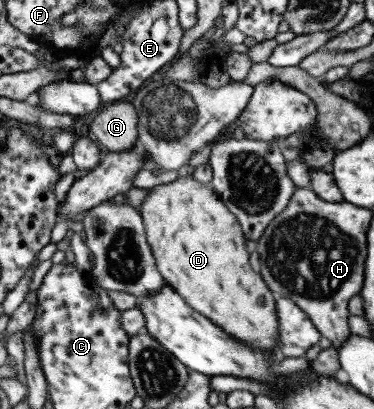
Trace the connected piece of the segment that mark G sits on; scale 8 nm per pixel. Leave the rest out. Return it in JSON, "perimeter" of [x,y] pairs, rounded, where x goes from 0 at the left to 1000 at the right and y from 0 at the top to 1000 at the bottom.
{"perimeter":[[[345,244],[283,257],[238,313],[241,333],[294,372],[326,374],[366,359],[369,276]]]}

